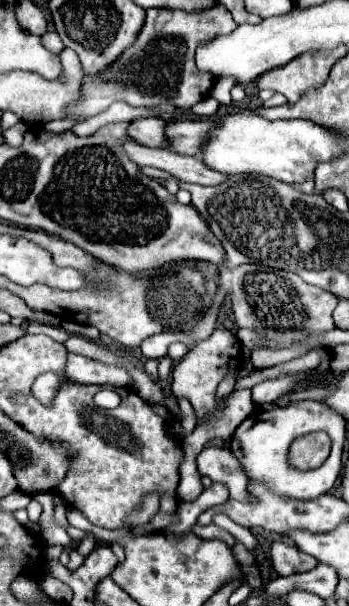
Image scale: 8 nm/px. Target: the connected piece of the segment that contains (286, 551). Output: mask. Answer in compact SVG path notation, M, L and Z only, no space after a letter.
M285 542L271 544L271 562L279 576L291 576L295 572L307 572L317 566L317 560L297 546L289 546Z

